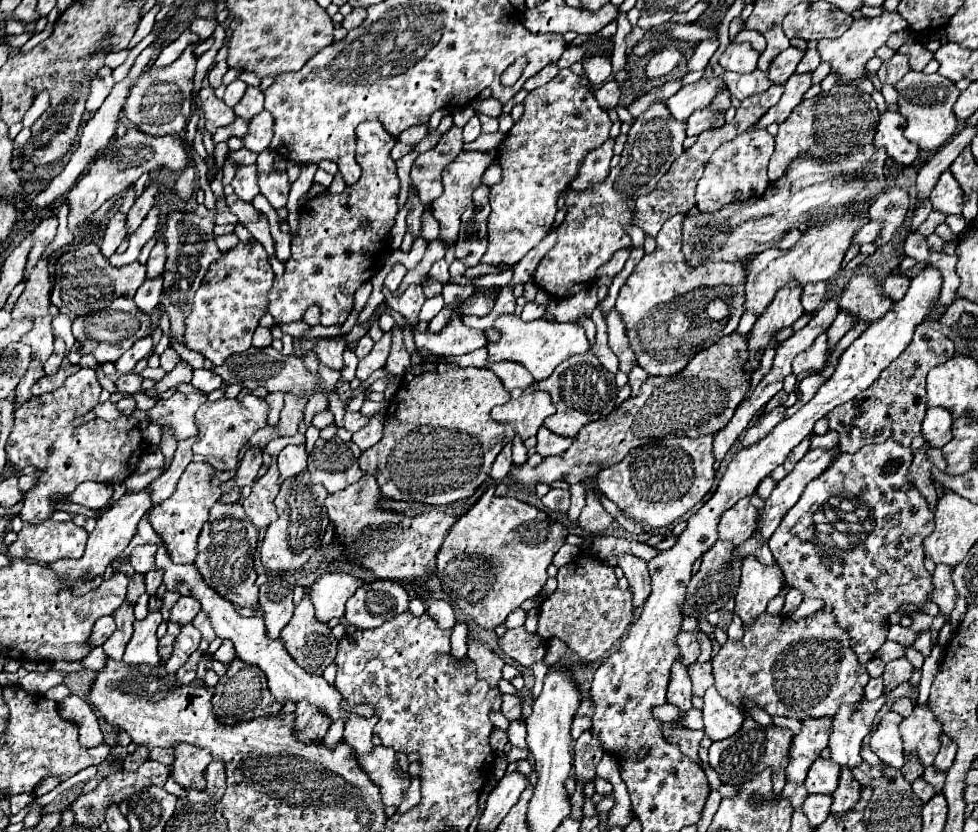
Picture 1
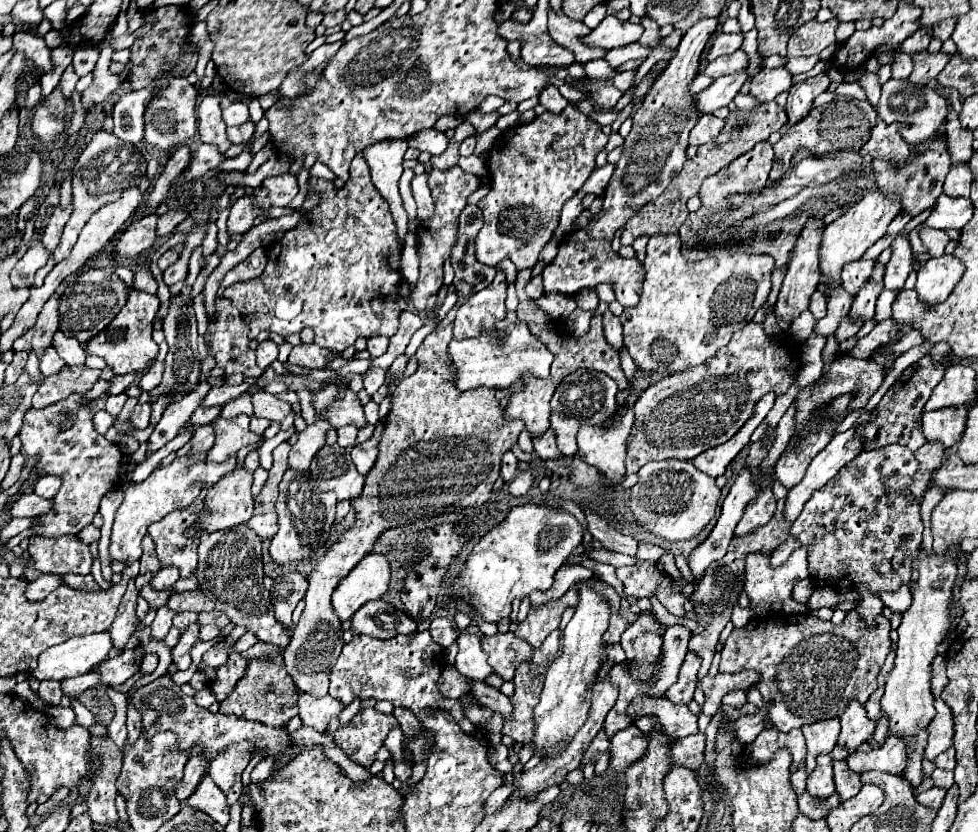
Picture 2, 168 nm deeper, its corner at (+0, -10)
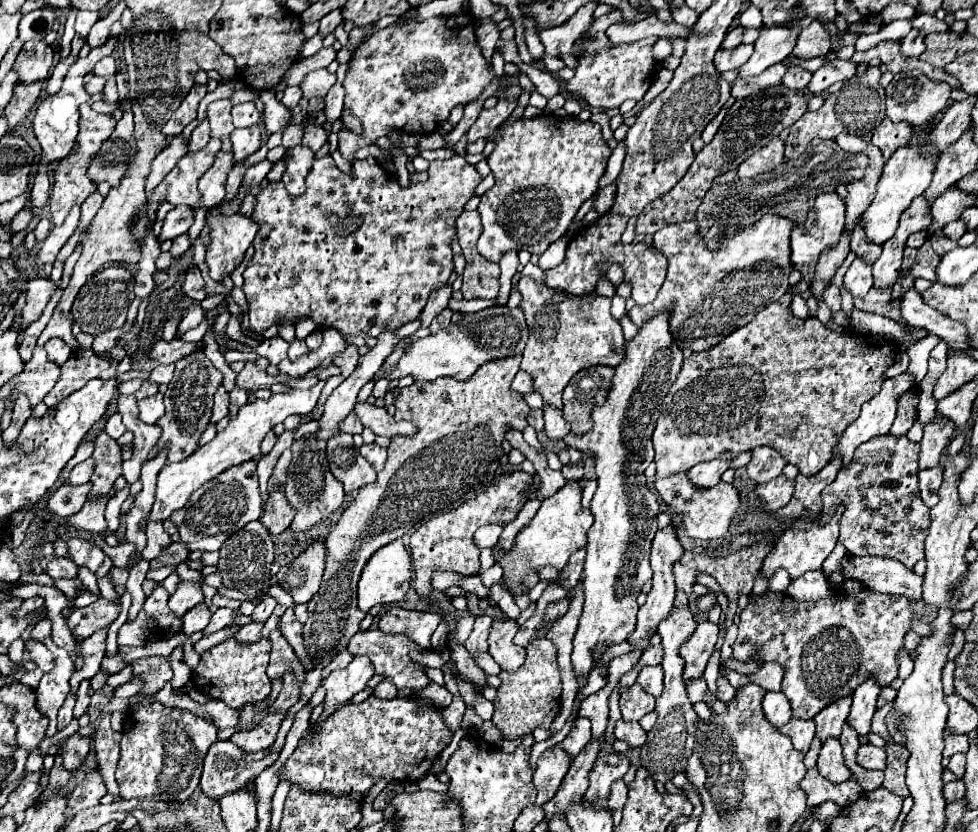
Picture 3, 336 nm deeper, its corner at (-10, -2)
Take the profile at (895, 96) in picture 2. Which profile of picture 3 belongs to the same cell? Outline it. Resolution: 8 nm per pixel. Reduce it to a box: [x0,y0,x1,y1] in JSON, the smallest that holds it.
[887,71,951,125]

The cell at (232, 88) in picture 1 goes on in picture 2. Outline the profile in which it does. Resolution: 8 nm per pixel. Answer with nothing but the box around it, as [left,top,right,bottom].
[223,103,249,125]

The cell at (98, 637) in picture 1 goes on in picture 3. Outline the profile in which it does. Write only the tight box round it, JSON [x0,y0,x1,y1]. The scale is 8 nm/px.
[25,639,55,673]

